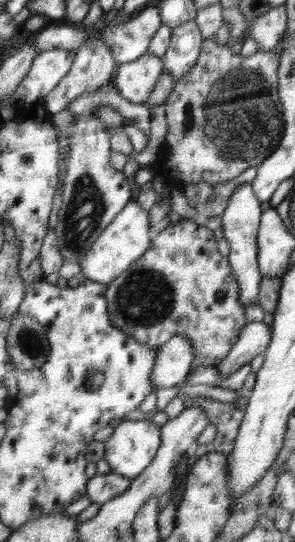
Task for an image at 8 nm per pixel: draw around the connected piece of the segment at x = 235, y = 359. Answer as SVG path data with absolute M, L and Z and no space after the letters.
M265 322L246 323L227 357L215 368L223 379L226 379L242 365L250 363L257 355L263 354L271 338L272 331Z

